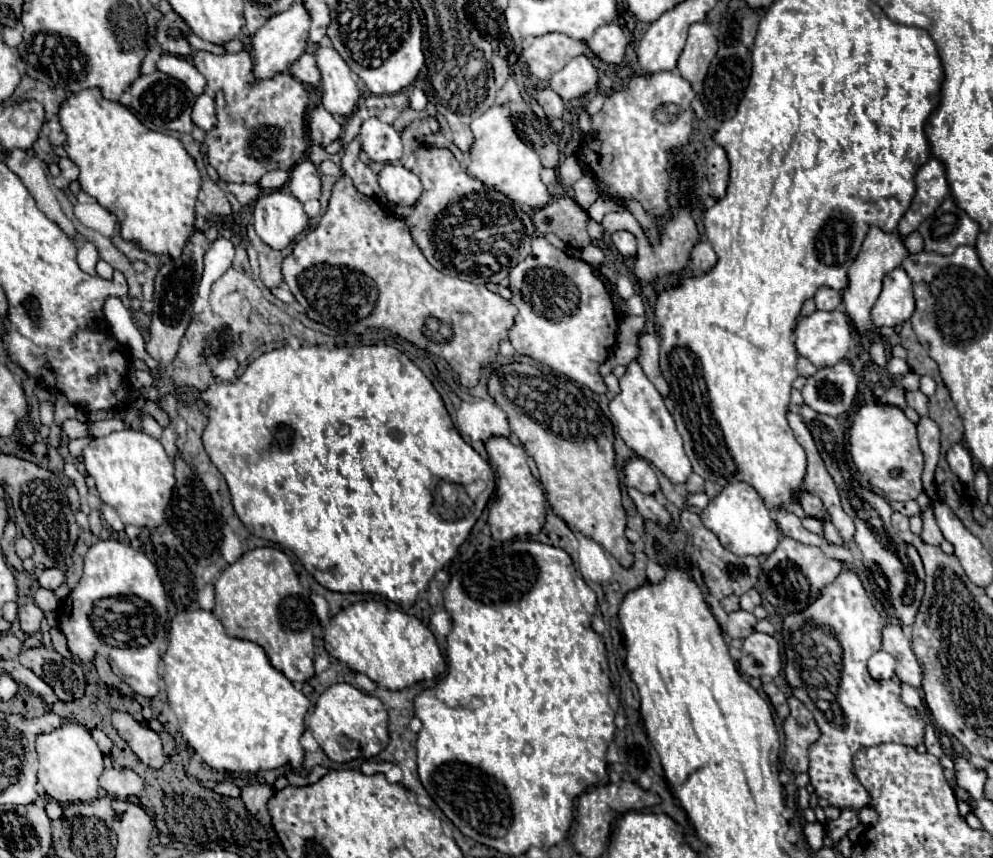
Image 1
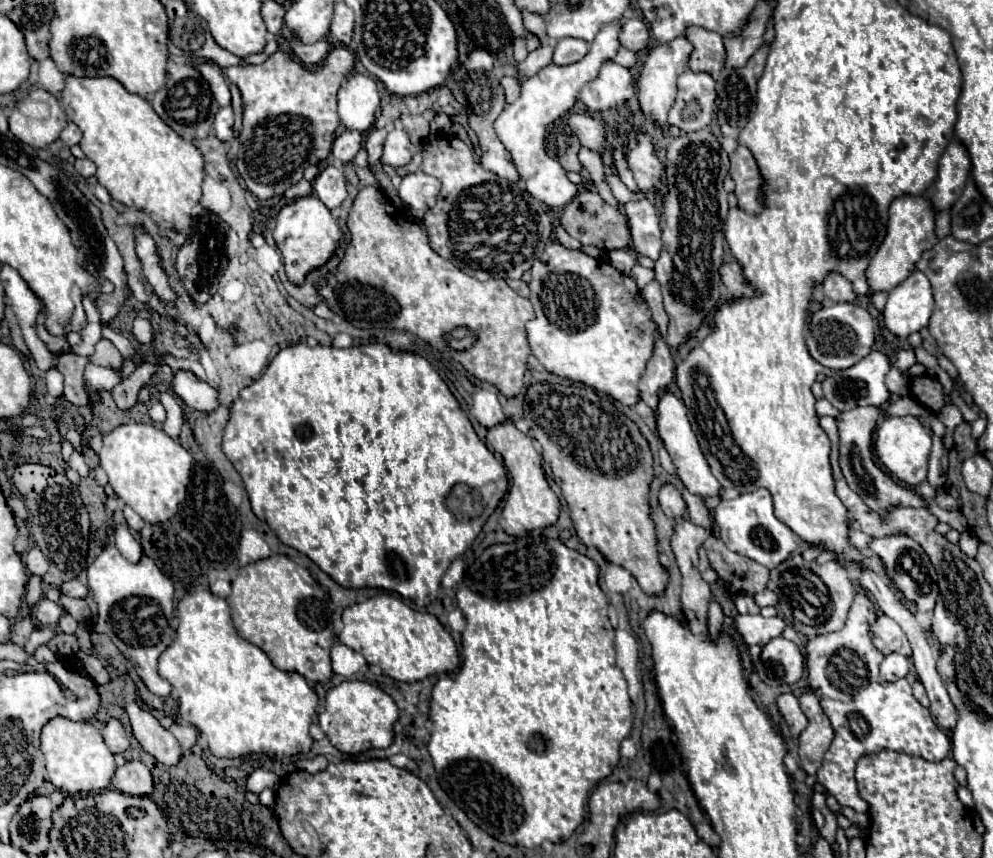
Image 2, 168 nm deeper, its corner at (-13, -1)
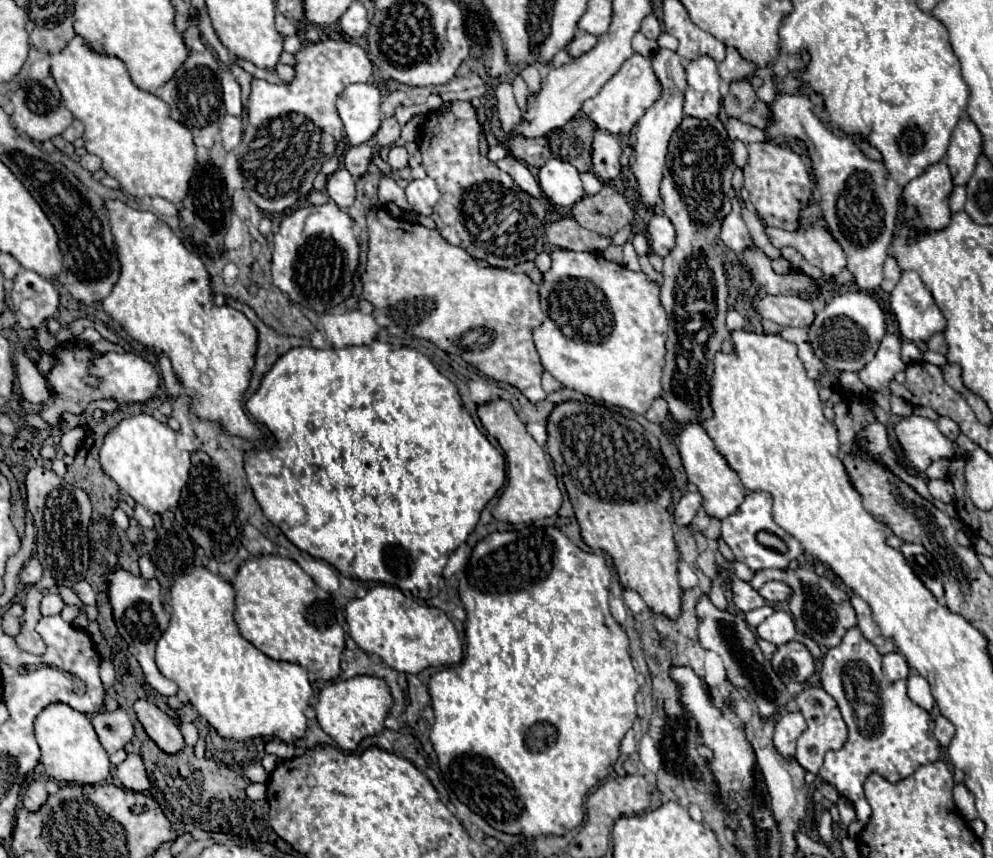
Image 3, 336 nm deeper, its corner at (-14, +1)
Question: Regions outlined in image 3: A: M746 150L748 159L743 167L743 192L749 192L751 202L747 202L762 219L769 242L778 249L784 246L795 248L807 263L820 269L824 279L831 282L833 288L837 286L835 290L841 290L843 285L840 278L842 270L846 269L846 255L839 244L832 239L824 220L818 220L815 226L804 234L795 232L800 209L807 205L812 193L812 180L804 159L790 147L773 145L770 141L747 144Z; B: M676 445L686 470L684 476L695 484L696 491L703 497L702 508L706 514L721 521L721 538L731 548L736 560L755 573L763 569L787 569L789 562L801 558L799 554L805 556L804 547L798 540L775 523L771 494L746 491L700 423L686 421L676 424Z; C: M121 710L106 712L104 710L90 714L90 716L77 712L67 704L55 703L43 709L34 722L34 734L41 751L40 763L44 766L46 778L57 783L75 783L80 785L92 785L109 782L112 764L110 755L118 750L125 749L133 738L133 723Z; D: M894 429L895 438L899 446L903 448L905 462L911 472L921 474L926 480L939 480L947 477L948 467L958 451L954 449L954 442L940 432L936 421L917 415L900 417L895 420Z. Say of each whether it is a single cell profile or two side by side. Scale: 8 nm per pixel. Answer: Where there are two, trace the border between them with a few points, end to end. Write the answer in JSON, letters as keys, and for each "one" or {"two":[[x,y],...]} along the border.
{"A":{"two":[[764,227],[772,226],[794,232]]},"B":{"two":[[748,492],[735,511],[720,520]]},"C":{"two":[[89,716],[90,723],[100,744],[109,755]]},"D":{"two":[[950,460],[946,457],[936,459],[922,474]]}}

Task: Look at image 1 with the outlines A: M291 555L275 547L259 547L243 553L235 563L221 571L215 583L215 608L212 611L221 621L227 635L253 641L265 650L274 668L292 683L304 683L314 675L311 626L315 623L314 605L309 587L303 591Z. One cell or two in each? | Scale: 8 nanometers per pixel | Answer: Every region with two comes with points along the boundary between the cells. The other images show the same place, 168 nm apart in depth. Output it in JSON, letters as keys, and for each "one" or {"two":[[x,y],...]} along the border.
{"A":"one"}

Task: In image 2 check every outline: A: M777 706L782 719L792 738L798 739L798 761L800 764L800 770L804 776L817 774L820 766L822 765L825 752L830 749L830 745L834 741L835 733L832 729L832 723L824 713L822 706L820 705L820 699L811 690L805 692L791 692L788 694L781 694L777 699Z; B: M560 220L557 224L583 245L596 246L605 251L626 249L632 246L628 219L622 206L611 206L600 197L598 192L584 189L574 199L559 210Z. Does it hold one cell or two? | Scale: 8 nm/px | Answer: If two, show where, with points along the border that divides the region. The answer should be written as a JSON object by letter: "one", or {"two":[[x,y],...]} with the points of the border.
{"A":{"two":[[797,694],[797,704],[807,720],[798,738]]},"B":"one"}

